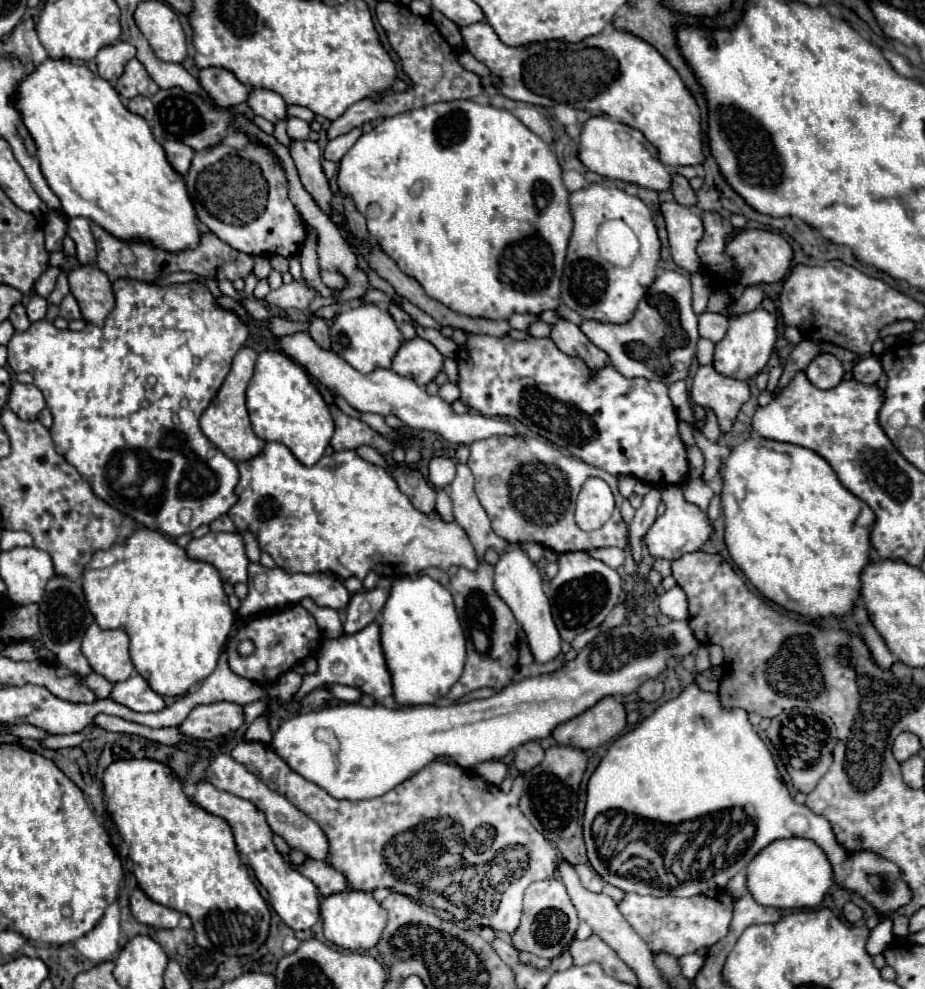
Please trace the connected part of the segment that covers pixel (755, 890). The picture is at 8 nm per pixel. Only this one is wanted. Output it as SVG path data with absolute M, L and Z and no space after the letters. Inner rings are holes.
M787 838L765 846L747 866L747 888L761 906L773 908L815 908L833 882L831 864L825 852L811 840Z

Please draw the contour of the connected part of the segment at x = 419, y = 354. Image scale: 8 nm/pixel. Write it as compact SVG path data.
M423 338L405 340L393 358L393 370L399 376L413 378L419 386L425 386L443 370L443 356Z

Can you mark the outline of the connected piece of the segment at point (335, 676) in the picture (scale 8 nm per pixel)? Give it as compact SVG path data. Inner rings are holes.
M371 622L363 630L355 634L343 634L339 638L325 638L317 656L319 670L315 674L305 674L303 684L293 696L293 702L299 702L303 696L307 696L311 690L321 688L323 684L343 684L359 688L361 692L373 696L377 702L381 702L387 696L393 696L393 682L391 674L383 656L383 648L379 642L379 624Z

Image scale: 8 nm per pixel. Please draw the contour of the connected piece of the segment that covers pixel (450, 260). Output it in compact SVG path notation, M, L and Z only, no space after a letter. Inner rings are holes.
M453 100L453 102L437 102L425 108L409 110L391 118L383 118L369 134L361 134L359 140L347 150L347 154L339 162L337 186L343 194L351 194L355 198L355 208L366 219L367 230L375 242L379 242L381 250L407 274L415 278L425 294L443 302L447 308L467 314L473 318L503 318L509 320L511 314L535 314L539 316L545 310L557 310L561 304L561 276L567 254L567 242L571 238L571 212L569 212L569 192L561 180L561 166L557 156L551 152L549 144L543 142L537 134L533 134L523 122L519 122L511 112L499 110L493 106L481 106L473 100ZM541 200L541 212L535 204Z

